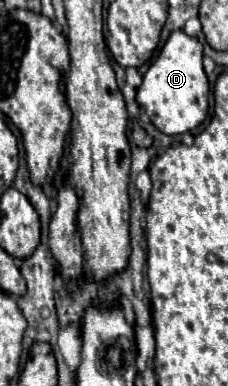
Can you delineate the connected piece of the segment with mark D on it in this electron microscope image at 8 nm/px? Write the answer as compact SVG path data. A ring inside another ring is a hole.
M174 30L146 70L144 82L136 90L136 102L144 108L160 132L184 134L196 130L206 120L208 94L210 84L202 68L202 44L182 30Z

